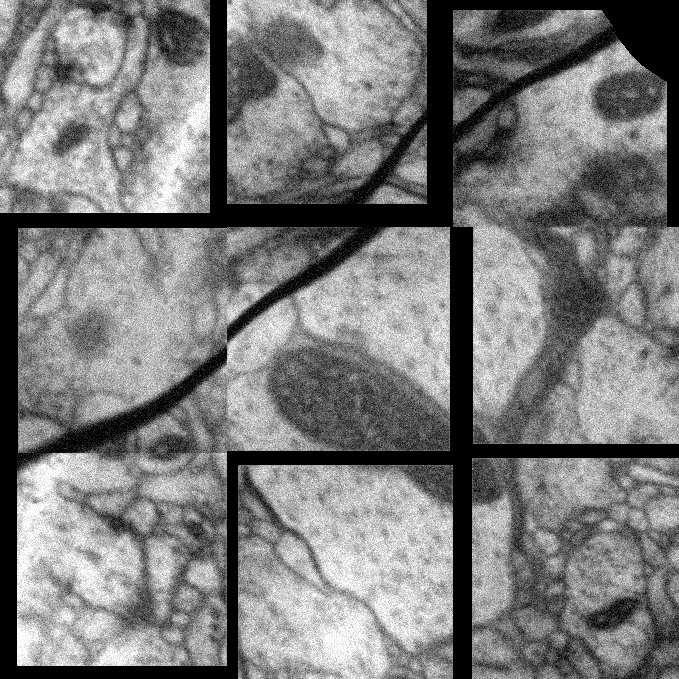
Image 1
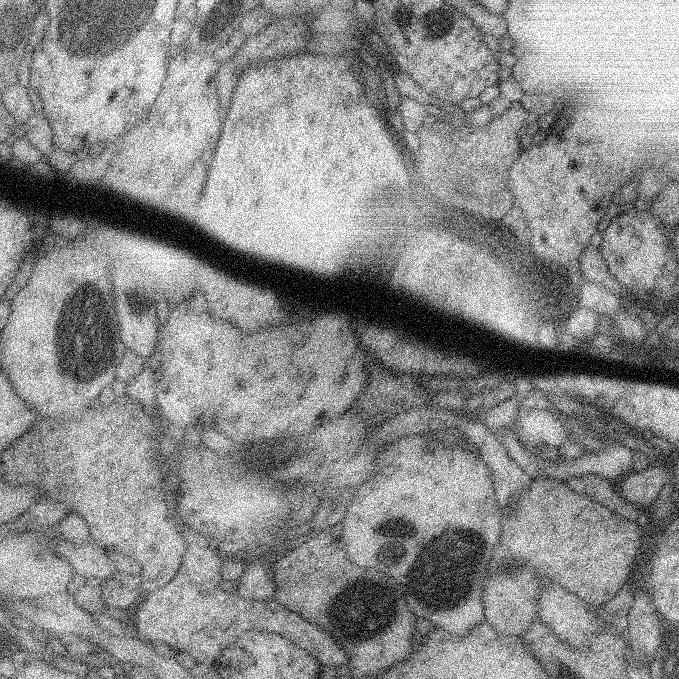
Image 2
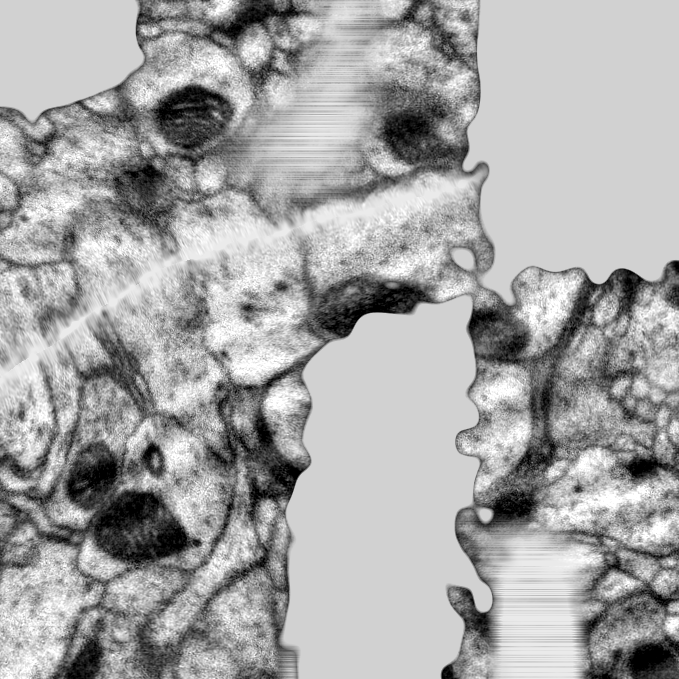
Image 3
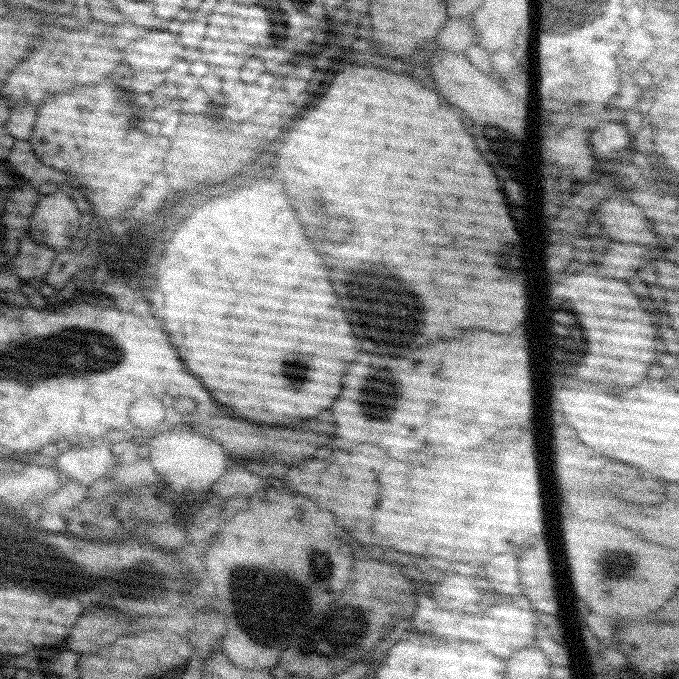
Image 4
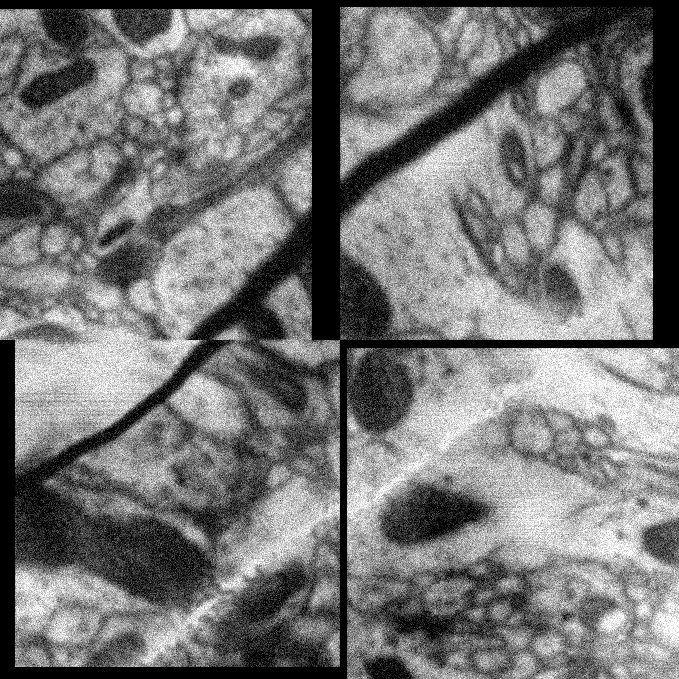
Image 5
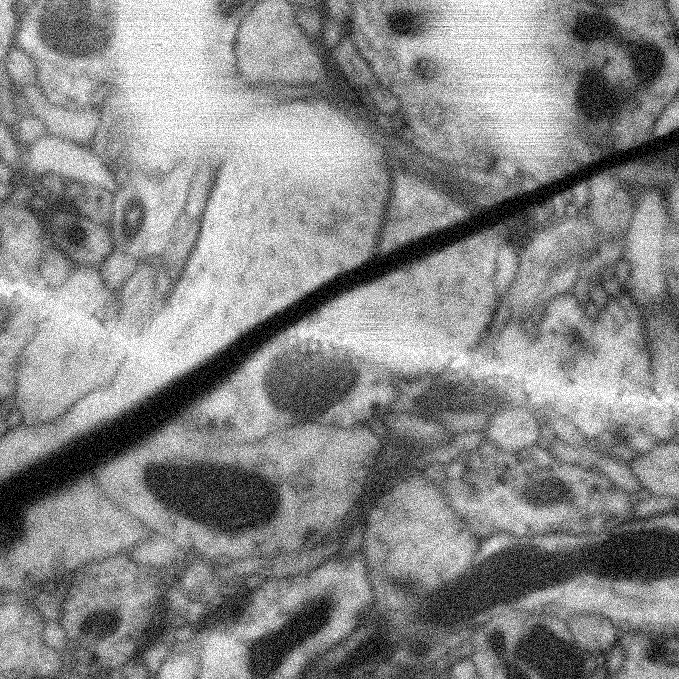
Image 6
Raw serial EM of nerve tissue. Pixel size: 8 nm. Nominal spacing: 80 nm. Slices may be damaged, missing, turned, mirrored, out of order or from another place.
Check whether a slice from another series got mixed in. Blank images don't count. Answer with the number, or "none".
none

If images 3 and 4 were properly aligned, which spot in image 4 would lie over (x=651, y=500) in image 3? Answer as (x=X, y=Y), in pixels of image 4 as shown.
(x=92, y=118)

